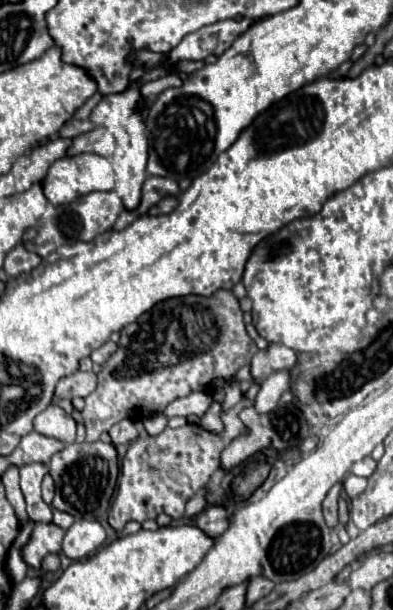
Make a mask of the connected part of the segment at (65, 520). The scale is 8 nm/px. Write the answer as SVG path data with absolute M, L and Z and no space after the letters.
M53 510L53 524L61 526L63 530L67 530L67 528L69 528L73 522L75 522L75 518L73 518L71 514L61 512L61 510Z

